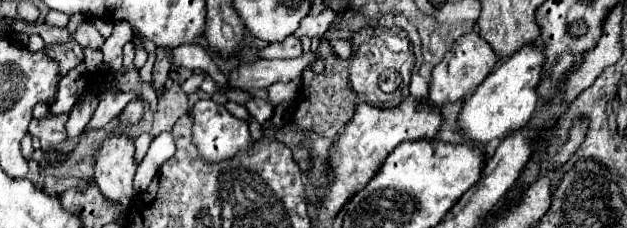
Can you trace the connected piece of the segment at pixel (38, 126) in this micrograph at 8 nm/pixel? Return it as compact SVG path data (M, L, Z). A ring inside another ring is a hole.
M58 114L58 116L50 116L44 120L32 120L28 132L36 138L40 138L42 142L42 150L48 152L52 148L56 148L62 140L66 140L66 114Z

